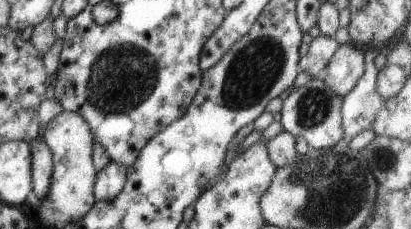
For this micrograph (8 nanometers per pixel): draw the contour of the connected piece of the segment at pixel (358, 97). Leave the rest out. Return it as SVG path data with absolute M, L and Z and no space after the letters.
M365 49L365 72L353 90L342 97L343 140L346 143L351 142L355 134L371 129L371 122L377 118L377 112L383 106L384 98L377 94L376 85L379 70L375 66L375 57L378 53L379 49Z

